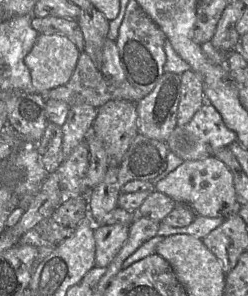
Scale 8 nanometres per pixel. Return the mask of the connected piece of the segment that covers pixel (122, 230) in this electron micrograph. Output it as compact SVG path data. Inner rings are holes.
M101 225L94 230L95 266L107 268L128 238L130 225Z

